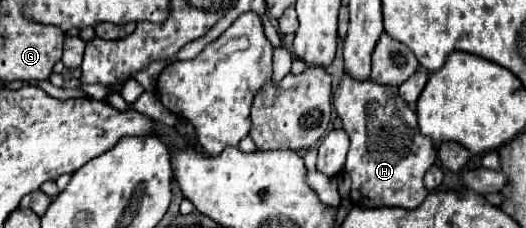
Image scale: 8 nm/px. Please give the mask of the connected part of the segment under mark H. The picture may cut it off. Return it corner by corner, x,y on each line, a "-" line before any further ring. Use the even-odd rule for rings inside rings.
343,73
339,87
333,93
333,105
335,105
337,115
343,121
345,133
351,139
351,149
347,153
345,171
353,179
353,185
351,185
353,203
359,207
403,207
403,209
419,207
429,195
429,191
423,185
423,175
435,163
437,151
431,139
421,137
415,111
411,111
409,105
399,97
397,87
379,85
379,83
373,83
371,79
359,81

